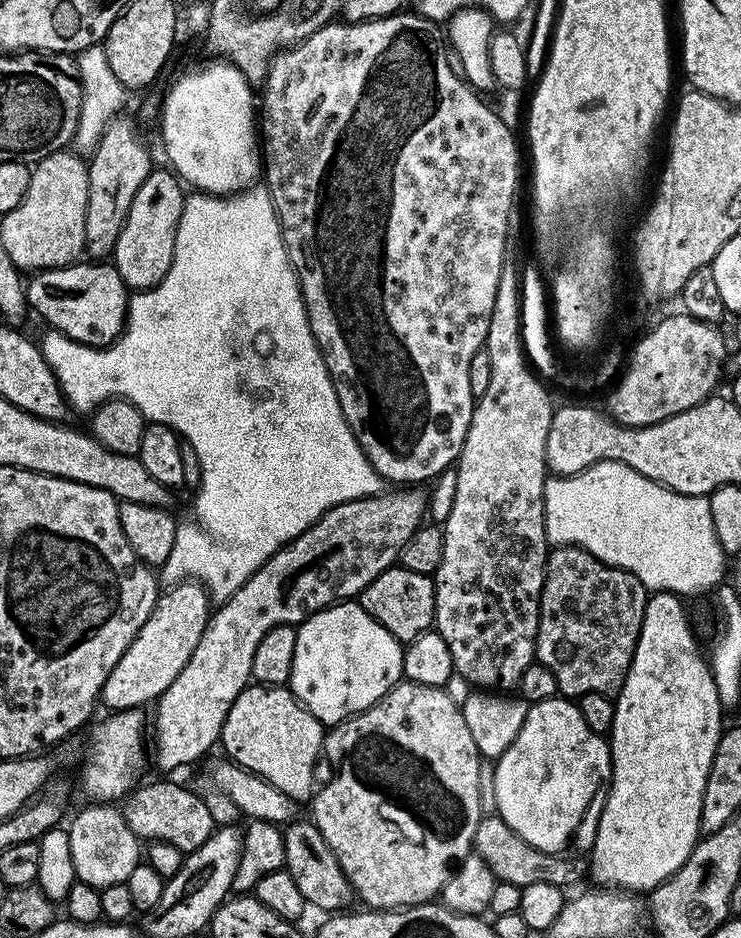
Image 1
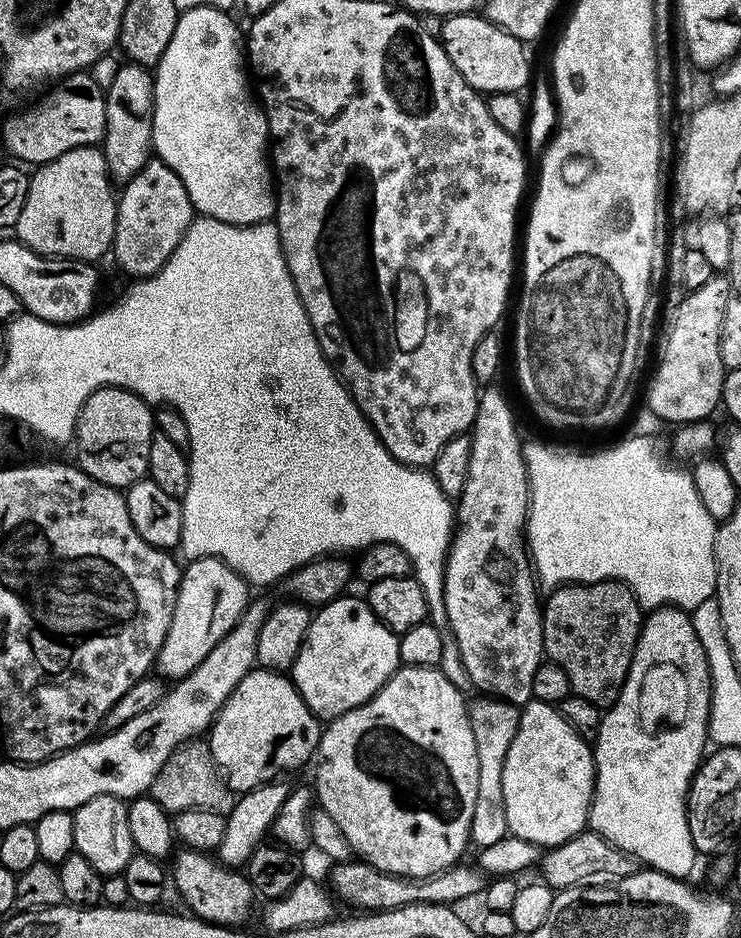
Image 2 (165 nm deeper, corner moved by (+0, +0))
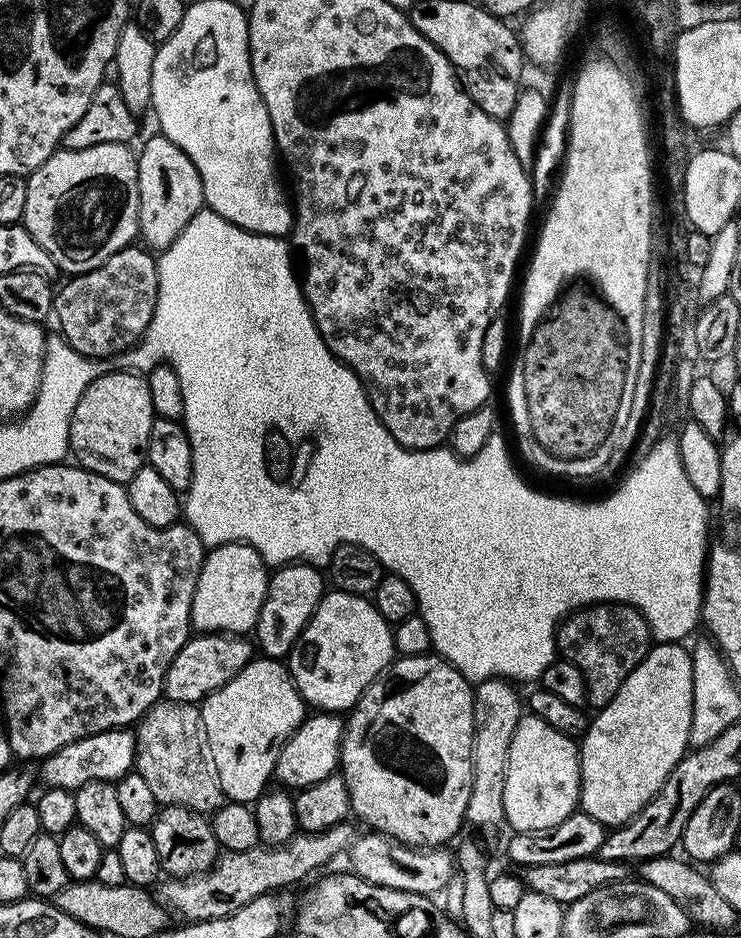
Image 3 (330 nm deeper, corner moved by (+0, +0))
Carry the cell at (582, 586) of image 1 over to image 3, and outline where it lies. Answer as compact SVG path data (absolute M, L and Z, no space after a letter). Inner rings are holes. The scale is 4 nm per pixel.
M605 602L577 608L556 629L556 651L582 670L588 691L587 707L592 710L605 708L622 690L622 682L644 661L649 647L647 620L639 609L628 604Z

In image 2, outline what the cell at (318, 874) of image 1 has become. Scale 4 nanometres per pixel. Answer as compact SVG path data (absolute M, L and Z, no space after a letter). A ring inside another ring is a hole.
M350 860L333 865L330 880L335 897L358 907L358 910L388 911L402 905L417 903L453 905L474 894L479 895L486 886L485 875L474 866L455 864L446 871L426 880L414 880L406 876L392 876L378 871L361 860Z

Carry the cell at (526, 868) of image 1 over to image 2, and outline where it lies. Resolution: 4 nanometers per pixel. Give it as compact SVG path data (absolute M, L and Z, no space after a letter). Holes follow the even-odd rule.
M585 830L565 844L549 847L538 861L538 869L543 883L553 890L565 888L582 888L593 884L615 884L622 878L630 878L635 872L641 871L642 865L630 854L614 846L606 838L602 838L591 830Z

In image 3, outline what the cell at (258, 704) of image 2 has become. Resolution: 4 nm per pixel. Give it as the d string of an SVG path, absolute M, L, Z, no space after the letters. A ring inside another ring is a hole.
M253 658L226 686L207 696L199 710L206 755L225 797L233 804L255 805L273 779L282 746L306 718L306 705L287 663Z

